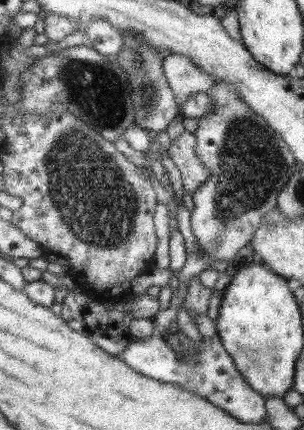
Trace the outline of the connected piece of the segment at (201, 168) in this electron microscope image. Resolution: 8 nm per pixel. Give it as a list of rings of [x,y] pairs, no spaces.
[[[185,131],[171,140],[167,148],[169,157],[181,172],[184,188],[188,189],[191,195],[209,177],[209,170],[197,157],[196,146],[197,137]]]

